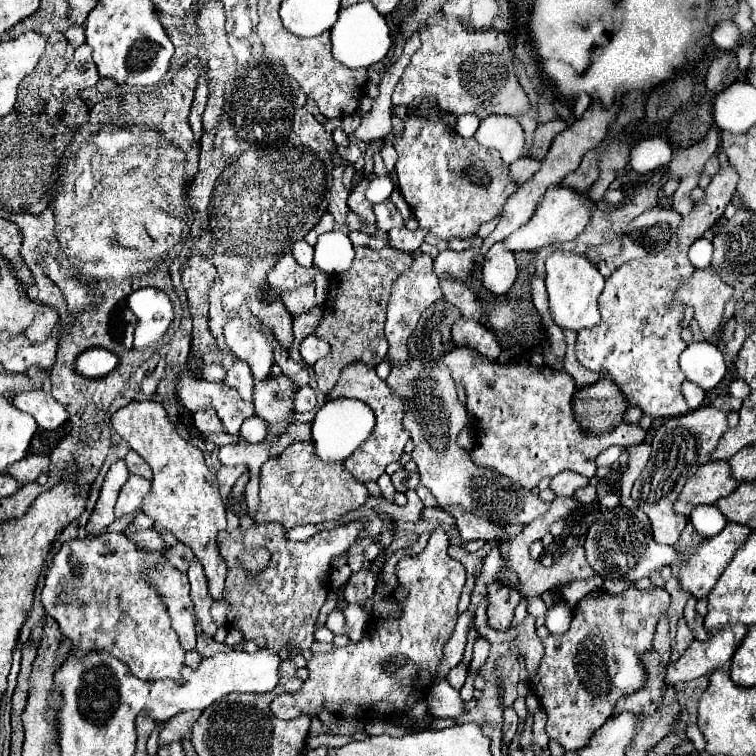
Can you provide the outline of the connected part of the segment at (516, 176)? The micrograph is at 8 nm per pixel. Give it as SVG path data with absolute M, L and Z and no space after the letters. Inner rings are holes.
M523 156L511 164L511 178L517 182L525 182L539 170L539 166L541 166L541 160L533 156Z

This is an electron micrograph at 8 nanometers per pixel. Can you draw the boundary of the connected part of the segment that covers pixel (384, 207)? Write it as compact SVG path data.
M391 200L375 204L373 210L375 210L375 216L377 216L377 228L379 230L389 232L391 228L401 228L403 226L403 218L401 218L399 210L395 208L395 204Z

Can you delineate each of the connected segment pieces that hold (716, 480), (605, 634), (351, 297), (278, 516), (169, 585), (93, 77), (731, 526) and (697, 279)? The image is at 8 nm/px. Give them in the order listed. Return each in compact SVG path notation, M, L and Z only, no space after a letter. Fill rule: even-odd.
M709 460L687 480L675 502L675 512L689 516L697 504L715 504L719 498L729 496L735 488L737 482L733 480L729 460Z
M633 586L623 590L621 594L609 594L609 592L589 592L575 608L573 608L573 620L569 632L557 636L547 636L543 640L545 656L539 664L537 674L531 680L531 692L537 694L541 706L547 712L547 734L549 738L557 740L565 750L579 750L585 746L593 734L595 728L599 728L615 708L615 702L623 696L629 696L643 688L647 672L643 668L643 654L651 650L655 626L661 620L661 616L667 614L669 608L669 592L665 588L653 588L649 592L641 592Z
M365 246L355 248L353 266L343 272L335 274L329 284L329 296L323 306L323 318L315 328L315 334L321 336L331 344L331 354L317 360L313 370L317 376L317 386L323 394L327 394L339 380L341 370L353 362L365 362L369 366L377 366L387 356L387 340L383 334L385 326L385 312L389 302L389 292L393 280L409 268L413 262L411 254L385 246L381 250L371 250Z
M293 442L279 456L269 458L261 466L261 504L257 510L257 522L279 522L285 530L301 524L314 524L326 529L327 520L337 520L339 516L359 508L367 500L369 492L363 482L359 482L343 464L329 464L315 456L311 442Z
M161 562L157 570L151 568L149 578L165 602L167 614L171 616L173 630L177 632L183 650L193 650L197 644L197 633L187 574L179 572L169 562Z
M81 44L75 48L73 60L67 64L67 68L53 80L53 94L59 100L77 96L81 90L95 86L99 80L97 66L91 60L93 48L89 44Z
M729 522L717 536L705 538L705 542L697 550L691 550L687 554L689 562L683 562L679 568L681 588L691 592L695 598L705 598L713 590L713 586L717 584L721 572L725 572L725 568L729 566L729 560L733 560L733 552L737 552L737 548L749 538L749 532L751 532L749 526Z
M709 266L703 270L695 270L685 286L677 290L677 302L683 306L691 306L695 312L695 320L703 330L705 338L711 338L719 332L725 304L733 296L733 288L729 288L721 276Z

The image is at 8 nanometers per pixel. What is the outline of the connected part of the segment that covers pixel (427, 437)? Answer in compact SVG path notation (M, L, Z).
M411 358L407 364L391 368L387 384L397 396L405 398L403 424L415 442L411 456L417 462L421 484L431 490L441 508L457 506L495 524L529 524L549 510L549 502L545 504L533 492L525 492L525 488L513 484L507 476L473 464L469 452L457 444L459 432L469 424L469 414L459 402L453 378L445 366Z

